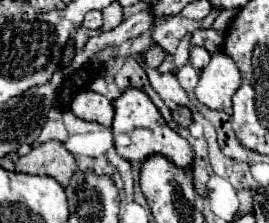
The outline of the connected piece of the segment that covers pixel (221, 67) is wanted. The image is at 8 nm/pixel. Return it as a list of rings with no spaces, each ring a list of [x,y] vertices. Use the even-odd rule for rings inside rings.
[[[215,51],[209,65],[203,69],[195,87],[195,97],[215,111],[231,113],[231,97],[241,85],[241,73],[237,63],[225,53]]]

